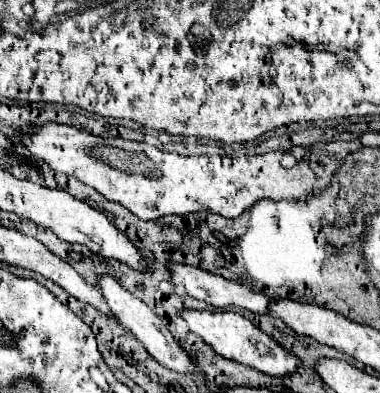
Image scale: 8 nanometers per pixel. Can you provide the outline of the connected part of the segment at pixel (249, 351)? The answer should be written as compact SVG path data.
M183 310L183 320L189 324L191 332L201 336L211 348L229 360L235 360L239 364L251 366L263 374L271 376L287 376L299 370L301 360L291 354L285 346L281 346L277 340L267 336L259 326L255 326L249 318L237 314L237 312L199 312L199 310Z

